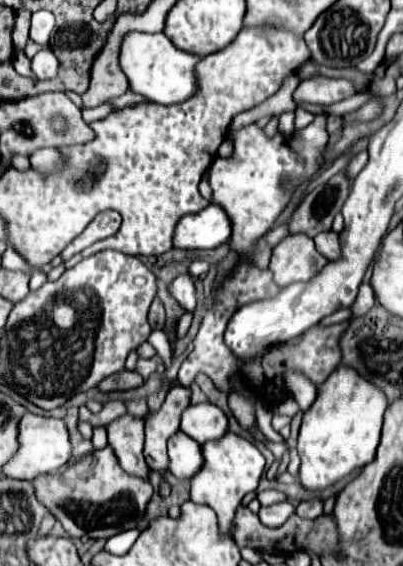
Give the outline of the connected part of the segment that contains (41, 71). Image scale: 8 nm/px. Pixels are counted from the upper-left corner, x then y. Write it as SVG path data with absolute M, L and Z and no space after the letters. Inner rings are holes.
M43 48L43 50L39 50L39 52L31 58L31 72L33 72L39 80L55 78L57 66L59 66L59 62L55 60L55 54L51 52L51 48Z

